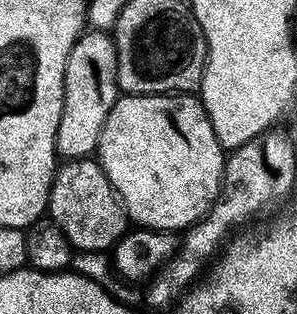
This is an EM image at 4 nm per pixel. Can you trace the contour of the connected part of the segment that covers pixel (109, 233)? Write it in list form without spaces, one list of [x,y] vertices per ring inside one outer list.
[[[69,158],[53,173],[47,216],[77,250],[104,251],[127,232],[127,213],[100,163],[93,158]]]

